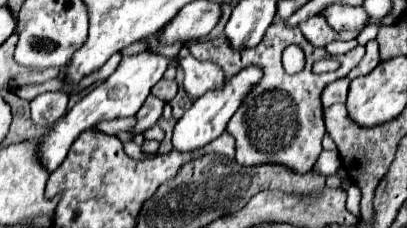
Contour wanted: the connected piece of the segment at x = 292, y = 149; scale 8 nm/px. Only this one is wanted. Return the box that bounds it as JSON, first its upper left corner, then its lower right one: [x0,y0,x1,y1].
[190,18,364,174]

